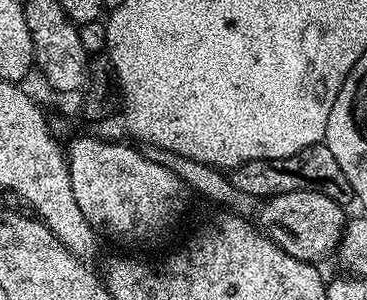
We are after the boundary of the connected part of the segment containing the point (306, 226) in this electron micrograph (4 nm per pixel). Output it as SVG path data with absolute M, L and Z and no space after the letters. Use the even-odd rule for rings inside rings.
M285 192L266 199L258 207L257 226L273 244L289 252L289 256L319 264L322 258L330 254L332 257L339 249L345 225L343 210L340 203L329 200L329 196L321 192Z

